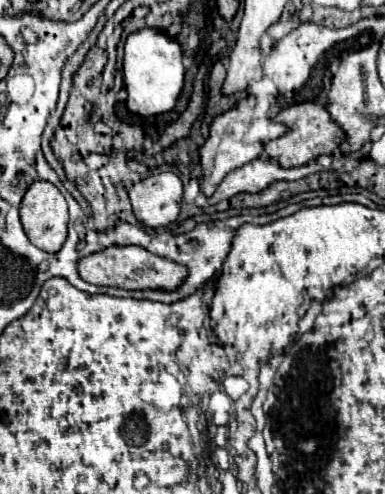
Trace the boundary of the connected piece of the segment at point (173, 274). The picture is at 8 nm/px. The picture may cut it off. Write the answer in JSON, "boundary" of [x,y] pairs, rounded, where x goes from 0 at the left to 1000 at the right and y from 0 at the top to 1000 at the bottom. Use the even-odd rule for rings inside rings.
{"boundary":[[[275,500],[255,512],[223,516],[203,528],[203,553],[218,569],[239,577],[291,577],[317,585],[431,585],[447,589],[468,577],[468,569],[483,561],[483,545],[473,536],[457,536],[452,528],[436,528],[426,520],[405,520],[400,512],[384,512],[374,500]]]}

